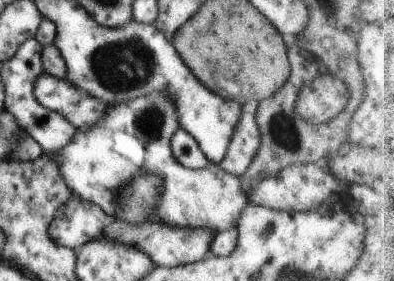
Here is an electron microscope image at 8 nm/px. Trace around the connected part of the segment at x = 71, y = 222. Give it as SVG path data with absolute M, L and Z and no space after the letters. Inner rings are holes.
M78 197L58 209L48 226L48 236L60 248L77 251L85 243L97 238L108 223L105 212L92 201Z

